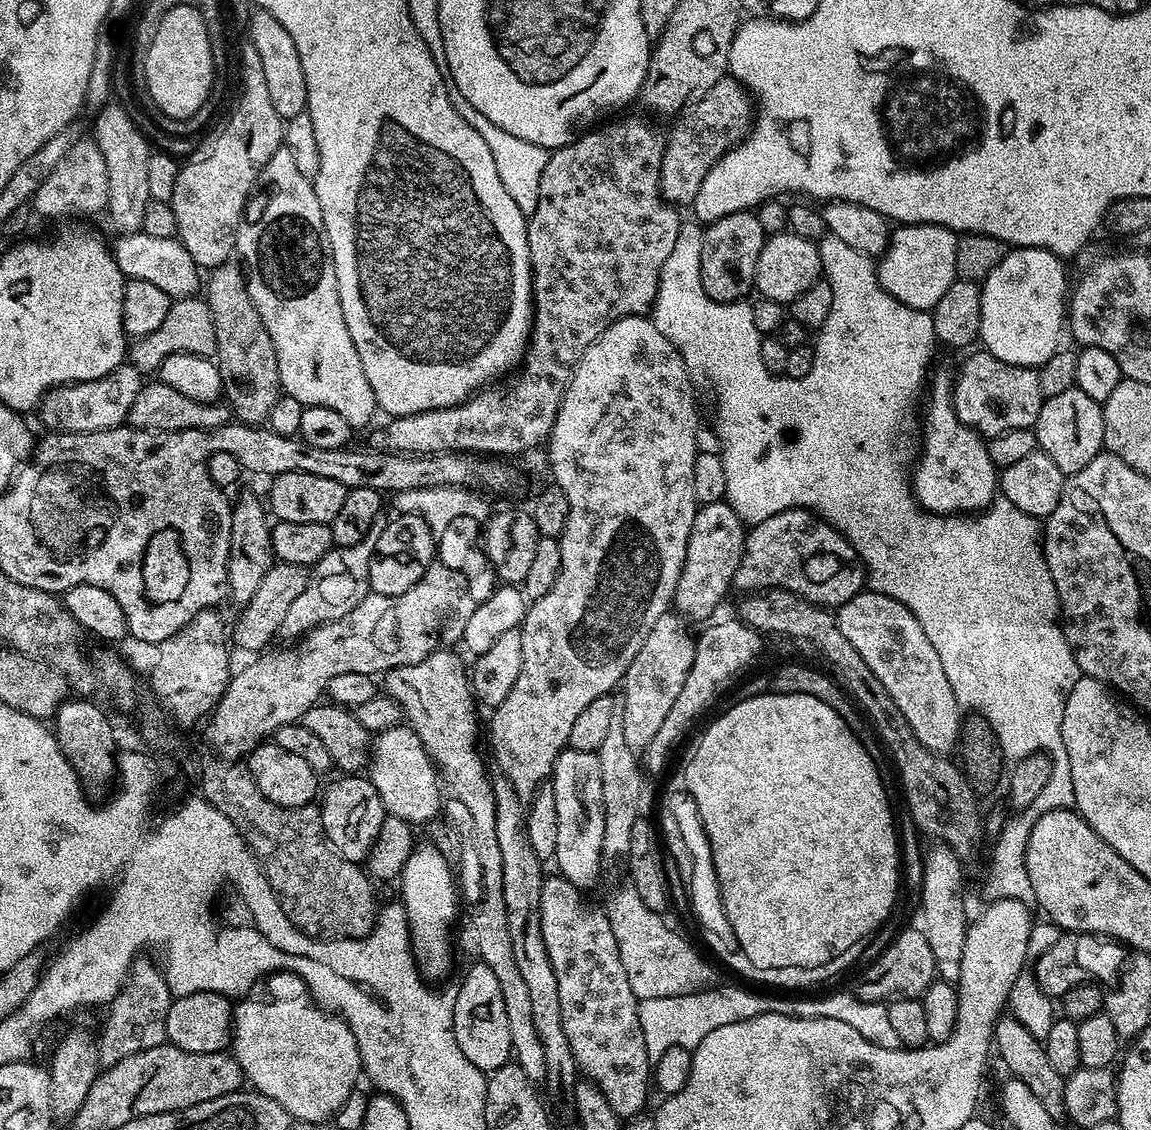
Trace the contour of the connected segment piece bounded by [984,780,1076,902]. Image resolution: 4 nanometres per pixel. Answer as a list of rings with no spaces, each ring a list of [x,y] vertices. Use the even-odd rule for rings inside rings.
[[[1073,780],[1056,782],[1056,792],[1052,792],[1052,788],[1042,786],[1037,797],[1027,808],[1021,809],[1019,812],[1013,813],[1013,817],[1005,819],[1004,825],[1000,828],[993,843],[995,846],[990,856],[992,862],[984,884],[984,892],[989,901],[1011,899],[1026,902],[1031,899],[1033,890],[1030,879],[1028,879],[1028,872],[1026,872],[1025,852],[1033,826],[1036,825],[1042,814],[1053,812],[1056,809],[1073,809],[1075,802]]]

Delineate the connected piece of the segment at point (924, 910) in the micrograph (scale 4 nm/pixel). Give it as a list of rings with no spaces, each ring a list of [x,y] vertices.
[[[936,842],[924,856],[924,869],[920,872],[920,921],[918,927],[923,932],[930,950],[934,950],[936,971],[939,979],[949,982],[959,981],[962,975],[962,950],[966,934],[970,931],[970,916],[964,913],[964,900],[960,897],[960,886],[964,882],[964,868],[960,857],[945,844]]]

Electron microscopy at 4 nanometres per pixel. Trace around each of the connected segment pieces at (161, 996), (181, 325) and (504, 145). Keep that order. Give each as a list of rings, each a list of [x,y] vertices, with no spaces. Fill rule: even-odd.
[[[144,959],[135,960],[128,972],[128,981],[111,1004],[107,1005],[108,1021],[105,1022],[100,1036],[98,1032],[96,1045],[96,1059],[104,1068],[114,1066],[130,1054],[145,1052],[167,1041],[166,1014],[174,997],[168,989],[168,983],[164,981],[163,971]]]
[[[199,295],[182,296],[173,299],[170,311],[158,330],[133,339],[126,353],[127,363],[133,364],[142,374],[155,373],[170,358],[170,354],[198,354],[215,357],[216,335],[214,334],[214,314],[210,314],[207,299]]]
[[[449,87],[448,97],[454,110],[458,110],[458,114],[462,114],[462,118],[466,118],[466,122],[470,122],[470,126],[474,126],[478,134],[482,134],[486,146],[490,146],[490,154],[494,154],[494,166],[498,170],[498,178],[502,178],[502,186],[506,186],[506,194],[514,198],[514,206],[522,210],[524,217],[532,216],[534,210],[538,210],[538,186],[542,186],[542,173],[546,171],[549,149],[534,142],[526,142],[526,138],[514,138],[514,134],[502,130],[502,126],[494,126],[494,122],[490,122],[486,114],[478,114],[478,110],[474,110],[474,106],[466,102],[466,98],[462,98],[457,88]]]

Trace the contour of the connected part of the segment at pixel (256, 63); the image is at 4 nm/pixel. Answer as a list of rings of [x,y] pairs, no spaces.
[[[252,43],[244,44],[244,93],[228,120],[228,125],[213,140],[208,140],[186,163],[178,174],[178,182],[174,186],[174,194],[170,201],[174,210],[176,236],[182,246],[196,263],[197,269],[211,270],[220,264],[229,263],[236,250],[236,231],[244,219],[244,207],[260,180],[260,172],[274,158],[274,154],[284,142],[285,121],[281,120],[278,110],[270,103],[270,90],[266,87],[266,74],[262,71],[262,58],[258,58],[258,50]]]

